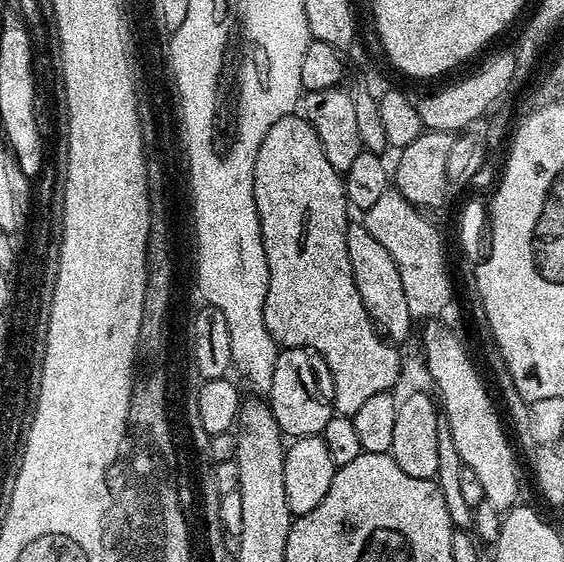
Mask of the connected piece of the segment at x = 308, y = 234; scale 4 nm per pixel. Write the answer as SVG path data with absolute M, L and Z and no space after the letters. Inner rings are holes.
M291 114L280 118L264 134L264 142L260 142L256 154L256 170L254 171L254 197L256 198L256 210L260 218L260 234L264 242L264 254L268 262L268 294L264 298L264 326L268 326L268 334L271 340L282 348L304 348L311 353L322 355L322 360L326 363L326 368L330 371L330 380L334 383L334 396L332 395L332 408L339 416L353 417L356 410L360 410L360 405L366 399L372 398L372 394L390 392L393 384L397 382L398 375L402 372L402 360L398 357L398 352L393 343L387 342L370 320L368 310L364 310L364 302L360 298L360 290L356 290L356 282L352 274L352 262L348 262L348 242L346 241L346 230L348 219L348 205L346 202L346 185L343 177L328 162L324 155L324 146L320 146L320 138L316 138L316 130L307 122L305 115Z

